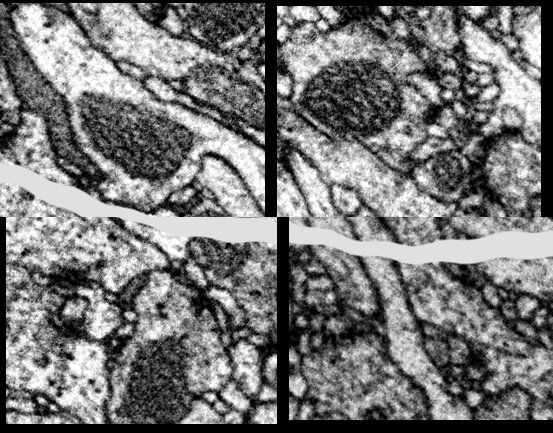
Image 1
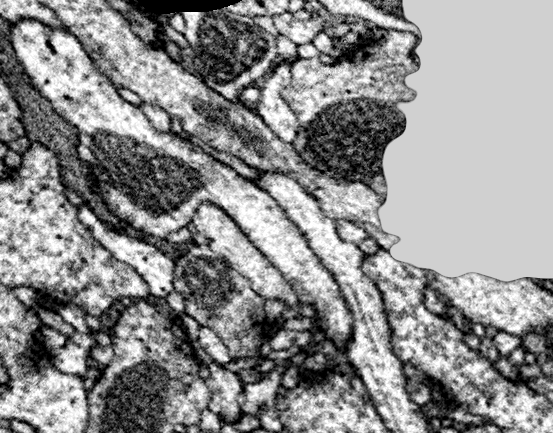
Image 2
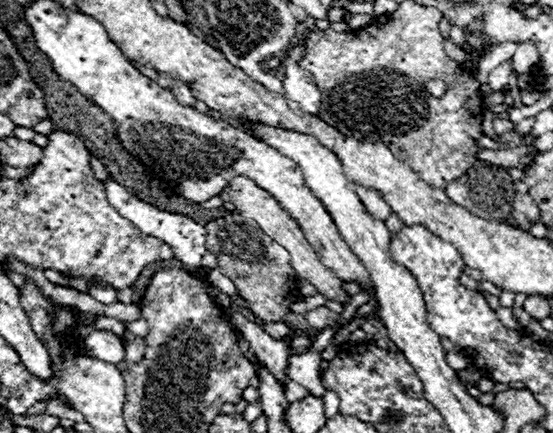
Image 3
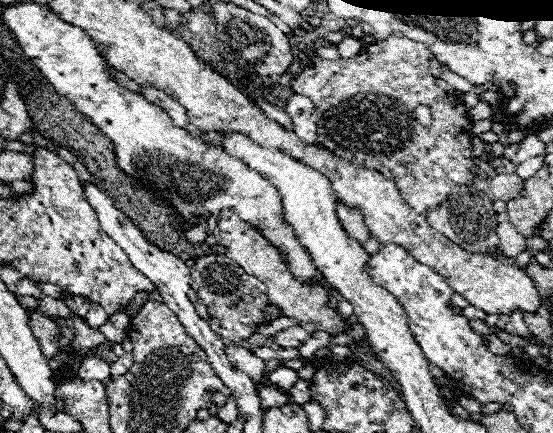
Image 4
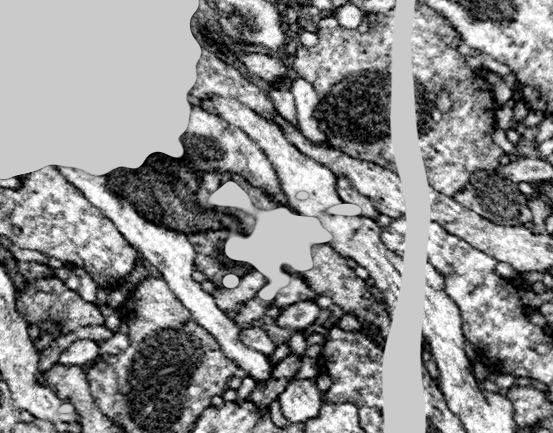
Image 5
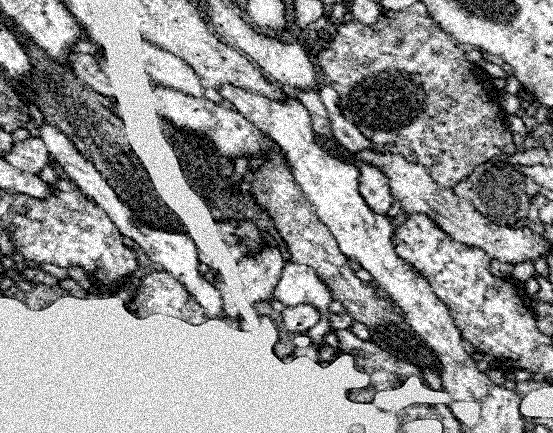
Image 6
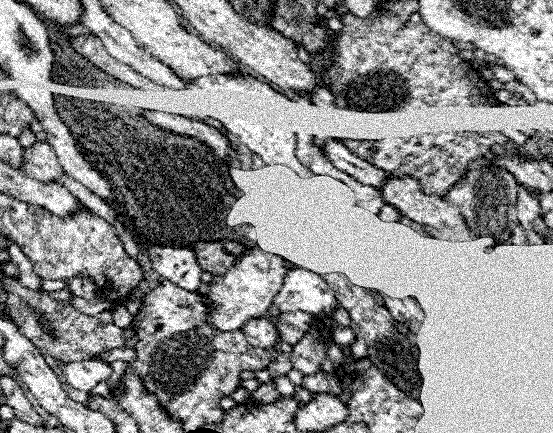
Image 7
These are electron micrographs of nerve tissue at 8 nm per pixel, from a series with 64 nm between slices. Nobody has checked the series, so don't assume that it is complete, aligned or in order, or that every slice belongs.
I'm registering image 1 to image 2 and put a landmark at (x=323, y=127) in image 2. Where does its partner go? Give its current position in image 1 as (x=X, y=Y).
(x=319, y=86)

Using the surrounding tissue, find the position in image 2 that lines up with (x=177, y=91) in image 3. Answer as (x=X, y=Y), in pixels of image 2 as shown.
(x=152, y=113)

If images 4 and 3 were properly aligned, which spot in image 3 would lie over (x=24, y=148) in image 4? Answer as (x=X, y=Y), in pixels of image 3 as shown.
(x=39, y=137)

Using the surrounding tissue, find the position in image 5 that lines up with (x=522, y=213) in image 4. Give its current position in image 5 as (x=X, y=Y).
(x=545, y=190)

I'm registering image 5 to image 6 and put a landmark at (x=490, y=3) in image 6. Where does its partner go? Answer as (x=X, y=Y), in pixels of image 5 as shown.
(x=495, y=10)

